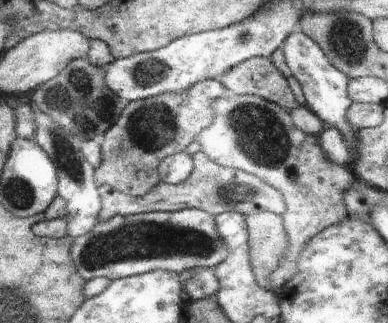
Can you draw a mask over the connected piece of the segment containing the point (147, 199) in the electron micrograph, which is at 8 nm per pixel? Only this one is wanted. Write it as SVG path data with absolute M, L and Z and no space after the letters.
M202 152L194 154L194 170L188 176L184 184L178 186L168 186L168 184L158 184L154 190L150 190L142 198L132 198L131 195L122 194L119 190L114 190L108 185L101 186L98 189L101 209L99 212L99 221L106 222L112 216L130 216L148 212L174 212L174 210L184 210L184 208L196 208L202 210L210 216L216 216L226 210L236 210L242 214L254 214L256 210L270 210L276 214L284 214L284 200L282 194L262 182L260 178L240 172L240 170L230 170L222 168L216 162L208 160Z

